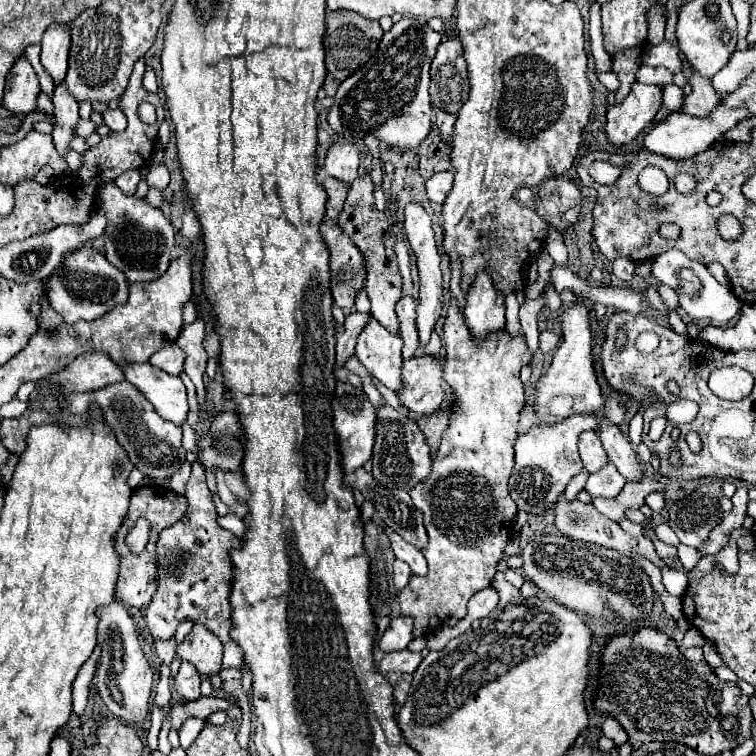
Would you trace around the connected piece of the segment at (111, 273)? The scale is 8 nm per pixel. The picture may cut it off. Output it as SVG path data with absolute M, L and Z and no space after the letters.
M82 247L64 255L62 263L52 271L46 281L46 297L50 307L66 321L76 323L78 319L94 321L106 315L116 305L126 303L128 299L128 281L122 271L118 271L100 249Z

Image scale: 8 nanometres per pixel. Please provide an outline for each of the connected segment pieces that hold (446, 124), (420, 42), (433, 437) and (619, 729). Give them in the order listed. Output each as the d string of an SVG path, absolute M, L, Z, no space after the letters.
M436 109L436 127L440 129L442 139L444 139L446 143L450 143L450 139L452 139L454 121L456 121L456 115L446 113L446 111L442 111L442 109Z
M400 19L398 23L394 23L394 27L384 33L376 55L362 67L360 73L350 75L338 89L336 97L334 97L334 107L330 109L328 115L328 123L334 131L338 131L338 135L346 137L346 139L364 139L366 135L374 135L376 139L380 139L382 143L390 145L392 149L414 149L418 147L426 135L430 133L430 125L432 125L432 105L430 105L430 95L428 95L428 85L430 85L430 63L432 63L432 55L436 53L436 45L444 39L442 33L432 31L424 19Z
M440 411L440 413L436 413L436 417L420 417L416 423L418 423L420 431L424 433L426 443L430 445L432 455L436 455L438 453L438 447L440 447L442 433L450 425L450 417L444 411Z
M608 717L608 719L604 721L602 731L604 731L604 735L606 735L606 737L610 737L610 739L614 739L614 741L616 741L616 747L620 747L622 743L626 743L626 741L628 741L628 733L624 731L624 727L622 727L614 717Z

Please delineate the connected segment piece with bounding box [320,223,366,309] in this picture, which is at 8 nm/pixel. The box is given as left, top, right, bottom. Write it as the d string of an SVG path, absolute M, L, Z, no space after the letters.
M322 223L320 233L330 249L334 305L342 309L352 309L356 295L364 289L364 281L366 281L364 255L356 249L354 241L338 225Z

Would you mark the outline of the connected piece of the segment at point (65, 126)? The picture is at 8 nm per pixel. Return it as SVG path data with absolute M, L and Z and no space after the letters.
M54 83L54 95L52 95L52 103L54 103L54 115L56 115L56 127L52 131L54 137L54 145L58 149L58 153L64 153L68 149L70 137L74 135L74 125L80 119L78 117L78 103L76 101L68 101L72 99L72 95L66 89L66 83Z

